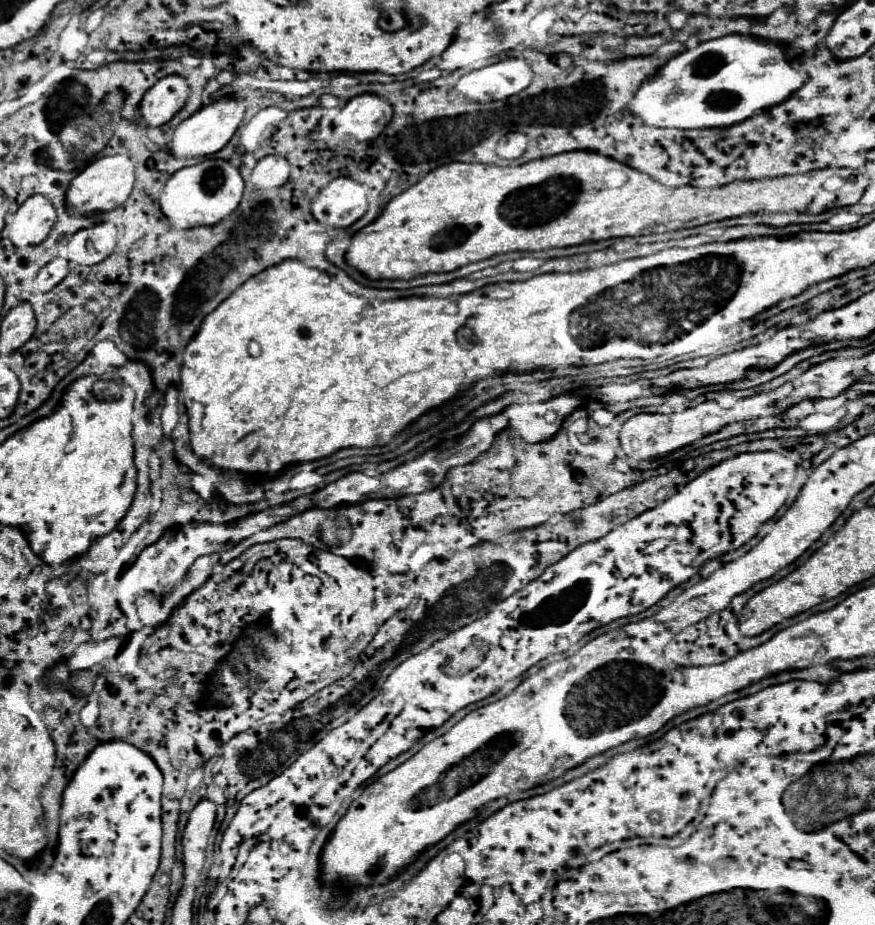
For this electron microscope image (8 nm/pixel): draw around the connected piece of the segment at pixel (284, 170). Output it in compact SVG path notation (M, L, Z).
M268 155L254 165L250 181L254 183L256 189L270 189L284 185L288 177L290 177L290 163L280 155Z

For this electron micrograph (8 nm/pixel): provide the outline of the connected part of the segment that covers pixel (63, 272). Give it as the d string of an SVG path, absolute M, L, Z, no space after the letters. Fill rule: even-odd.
M60 257L52 259L52 261L50 261L48 265L44 265L44 267L38 271L38 275L36 275L36 285L38 285L38 289L40 289L40 291L50 291L50 289L54 289L54 287L68 275L68 271L70 271L70 265L68 265L66 259L60 259Z

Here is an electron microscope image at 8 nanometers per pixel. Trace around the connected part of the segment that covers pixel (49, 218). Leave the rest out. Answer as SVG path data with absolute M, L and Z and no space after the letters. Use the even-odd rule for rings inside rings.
M32 195L8 219L6 233L18 249L24 249L26 245L42 243L48 237L54 223L56 211L52 207L52 201L44 195Z

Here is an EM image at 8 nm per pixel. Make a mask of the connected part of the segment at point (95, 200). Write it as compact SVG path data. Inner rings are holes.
M106 155L96 161L92 161L84 171L80 171L68 189L68 205L76 213L96 213L96 211L108 211L114 207L120 207L132 193L136 181L136 169L132 165L132 159L128 155Z

